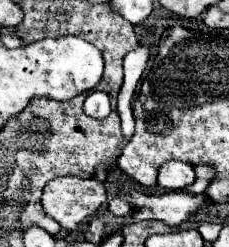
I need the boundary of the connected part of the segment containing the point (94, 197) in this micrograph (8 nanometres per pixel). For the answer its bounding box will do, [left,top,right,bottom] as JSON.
[41,176,107,230]

